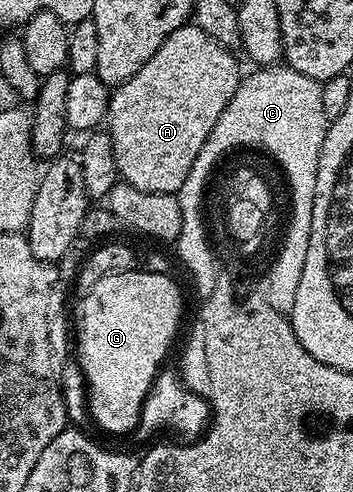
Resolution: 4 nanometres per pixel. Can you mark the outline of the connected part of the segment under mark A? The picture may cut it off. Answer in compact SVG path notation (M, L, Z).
M185 25L166 37L158 53L154 53L154 57L134 73L134 77L111 92L106 130L112 137L114 161L123 182L146 193L176 195L179 192L182 181L186 181L186 177L190 177L190 169L194 169L194 157L198 157L202 145L206 145L206 137L210 137L214 125L218 125L222 109L230 105L230 97L234 97L240 84L242 70L232 55L235 54L229 48L206 37L202 29Z

